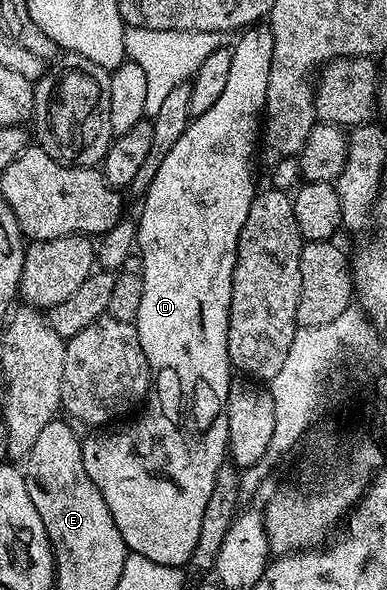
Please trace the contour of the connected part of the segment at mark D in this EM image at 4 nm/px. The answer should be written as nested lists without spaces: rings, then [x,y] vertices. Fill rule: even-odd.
[[[256,24],[246,27],[236,38],[239,39],[236,40],[235,46],[233,42],[230,47],[231,63],[225,92],[221,92],[220,98],[213,104],[213,108],[209,108],[209,112],[194,115],[188,122],[181,140],[177,140],[177,144],[169,148],[169,156],[161,160],[161,168],[157,168],[157,176],[153,176],[147,193],[142,195],[143,211],[137,214],[137,257],[143,261],[145,292],[141,292],[141,308],[137,308],[133,325],[139,332],[141,348],[145,352],[147,362],[154,371],[153,389],[146,403],[147,411],[136,422],[124,421],[110,428],[95,428],[88,433],[91,434],[88,438],[82,439],[85,472],[89,480],[97,484],[101,496],[105,496],[105,504],[109,504],[109,512],[113,512],[113,524],[117,524],[117,532],[121,532],[121,540],[126,544],[128,551],[145,556],[147,560],[157,560],[157,564],[180,568],[186,567],[190,557],[193,556],[201,531],[201,520],[205,517],[205,504],[209,504],[209,496],[213,492],[213,480],[217,480],[217,468],[221,468],[228,457],[227,401],[230,398],[230,386],[233,381],[233,367],[227,343],[231,277],[233,268],[237,264],[237,244],[241,236],[241,228],[245,224],[245,216],[249,216],[249,208],[257,193],[255,178],[251,175],[251,157],[254,156],[255,150],[257,154],[257,139],[261,134],[261,115],[267,104],[269,68],[273,60],[273,32],[270,25]]]

